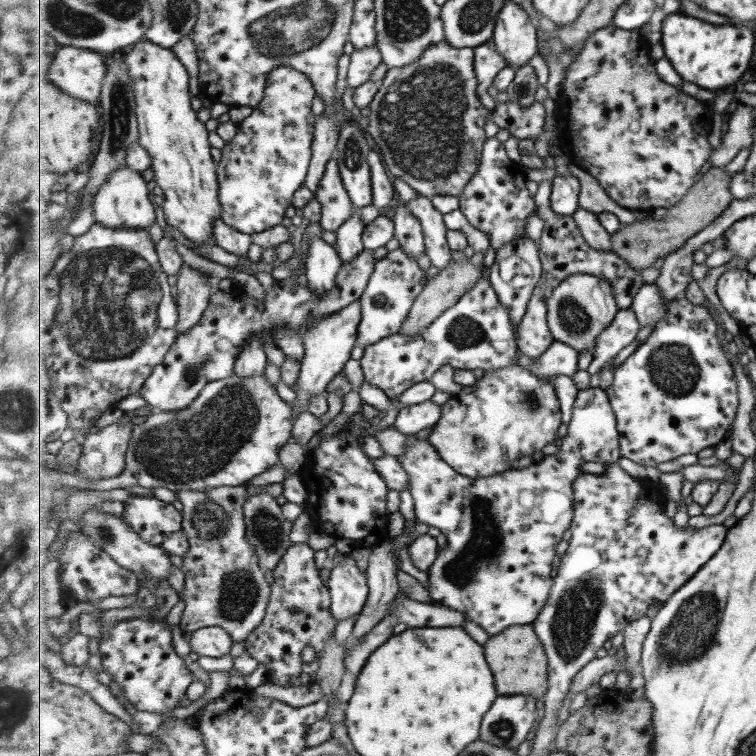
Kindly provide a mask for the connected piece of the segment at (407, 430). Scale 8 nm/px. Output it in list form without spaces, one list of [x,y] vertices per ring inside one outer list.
[[[428,400],[421,404],[407,405],[403,410],[399,410],[393,425],[408,436],[415,435],[425,428],[433,428],[441,415],[442,406]]]

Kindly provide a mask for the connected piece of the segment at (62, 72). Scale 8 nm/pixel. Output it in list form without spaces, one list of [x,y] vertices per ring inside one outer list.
[[[57,45],[47,80],[75,98],[97,102],[108,74],[98,51],[71,45]]]

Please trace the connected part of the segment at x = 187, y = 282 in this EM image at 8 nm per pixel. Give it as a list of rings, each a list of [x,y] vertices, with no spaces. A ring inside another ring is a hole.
[[[184,264],[178,274],[177,287],[177,310],[180,312],[177,330],[182,335],[201,320],[216,286],[211,276],[202,275],[199,270]]]

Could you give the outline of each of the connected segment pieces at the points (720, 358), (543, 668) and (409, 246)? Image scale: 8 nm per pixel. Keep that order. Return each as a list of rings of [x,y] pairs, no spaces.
[[[684,296],[669,303],[668,316],[658,322],[651,336],[615,369],[613,382],[605,390],[616,411],[622,456],[643,466],[659,466],[661,462],[717,446],[731,435],[740,405],[738,380],[717,338],[714,314],[708,307],[697,306]]]
[[[516,625],[493,636],[485,644],[485,654],[497,678],[497,690],[501,690],[501,696],[521,695],[531,696],[536,701],[545,700],[551,686],[548,679],[549,656],[533,626]]]
[[[406,202],[401,203],[395,210],[393,223],[395,223],[394,238],[398,240],[400,248],[407,250],[413,258],[419,258],[426,252],[423,223],[407,209]]]

